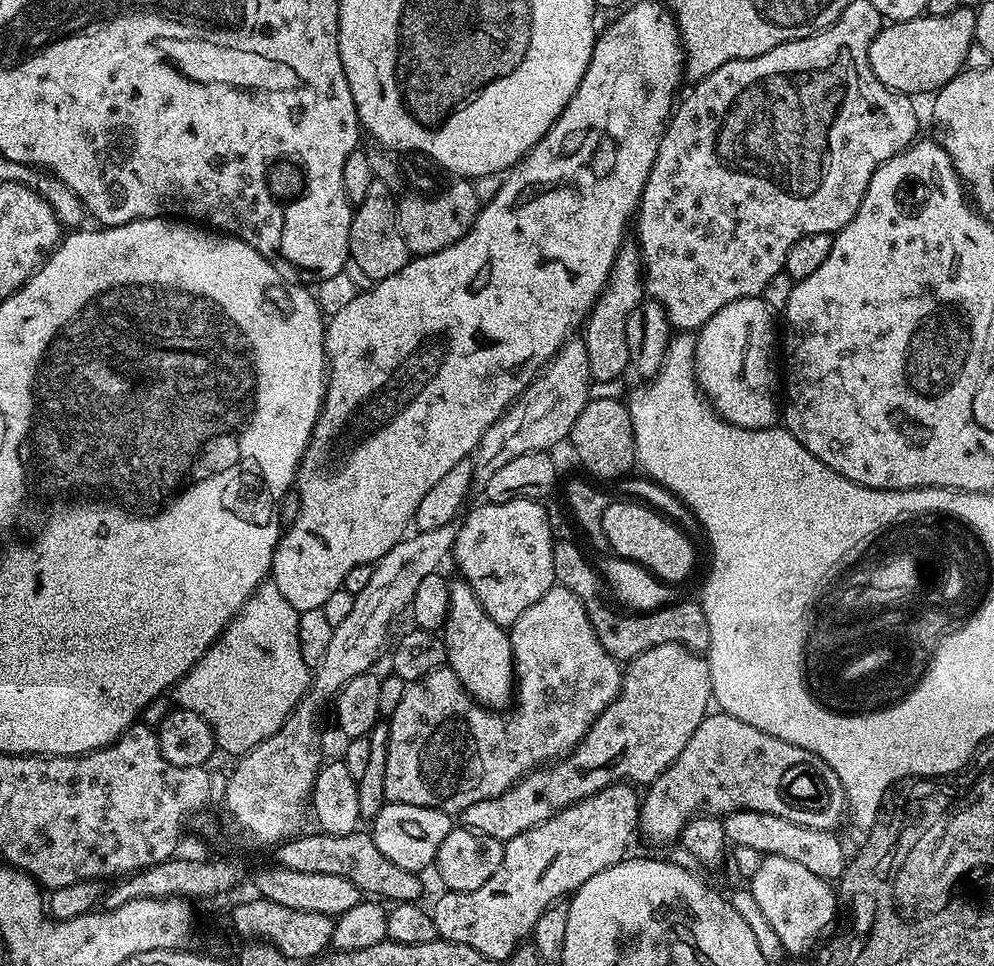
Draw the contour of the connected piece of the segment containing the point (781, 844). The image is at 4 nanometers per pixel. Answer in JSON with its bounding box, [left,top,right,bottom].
[723,810,846,882]

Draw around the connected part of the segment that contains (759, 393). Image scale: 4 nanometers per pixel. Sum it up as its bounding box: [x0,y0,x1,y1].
[696,296,782,430]

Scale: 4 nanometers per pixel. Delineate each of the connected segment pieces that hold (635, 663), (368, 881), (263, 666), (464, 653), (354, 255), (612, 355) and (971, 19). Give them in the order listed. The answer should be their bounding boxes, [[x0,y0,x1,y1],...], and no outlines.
[[463,644,712,842],[275,830,424,904],[174,580,312,757],[442,578,516,710],[350,178,410,282],[582,243,645,384],[868,6,976,94]]

